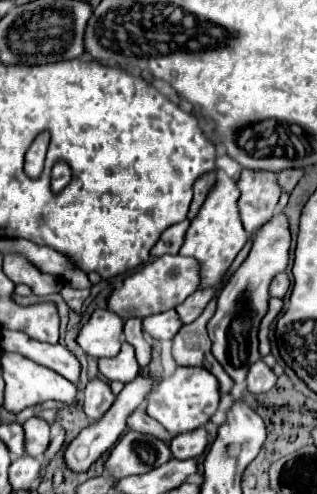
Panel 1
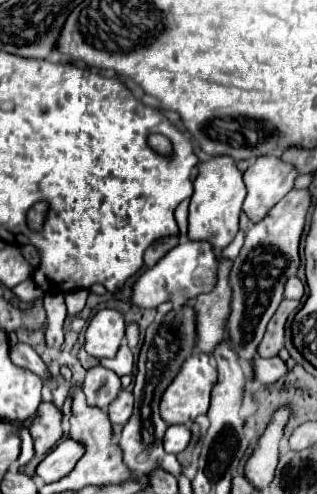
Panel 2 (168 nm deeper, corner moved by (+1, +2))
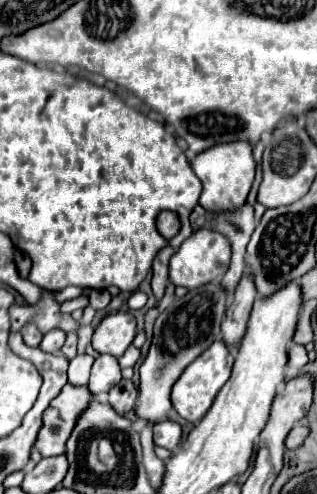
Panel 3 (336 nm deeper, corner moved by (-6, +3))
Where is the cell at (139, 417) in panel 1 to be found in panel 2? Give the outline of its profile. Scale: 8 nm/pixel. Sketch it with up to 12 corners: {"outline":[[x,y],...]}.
{"outline":[[121,390],[109,404],[109,420],[125,424],[133,412],[133,394]]}

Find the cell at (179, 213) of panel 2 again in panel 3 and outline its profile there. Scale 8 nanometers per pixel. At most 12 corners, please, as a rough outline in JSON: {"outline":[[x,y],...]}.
{"outline":[[196,205],[194,231],[210,227],[232,243],[232,263],[220,287],[232,297],[244,275],[254,209],[210,213]]}

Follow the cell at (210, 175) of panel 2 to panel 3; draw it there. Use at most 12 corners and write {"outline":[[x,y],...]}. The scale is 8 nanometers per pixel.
{"outline":[[214,145],[190,161],[200,205],[228,211],[254,183],[252,145]]}

